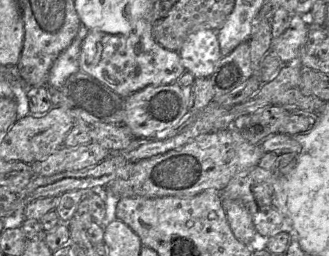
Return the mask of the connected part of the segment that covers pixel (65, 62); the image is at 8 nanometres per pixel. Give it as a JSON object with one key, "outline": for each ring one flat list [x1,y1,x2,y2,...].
{"outline":[[81,24,78,34,72,43,60,53,54,62,48,76,47,86,59,89,70,75,80,70,79,56,81,45,88,31,89,29]]}

